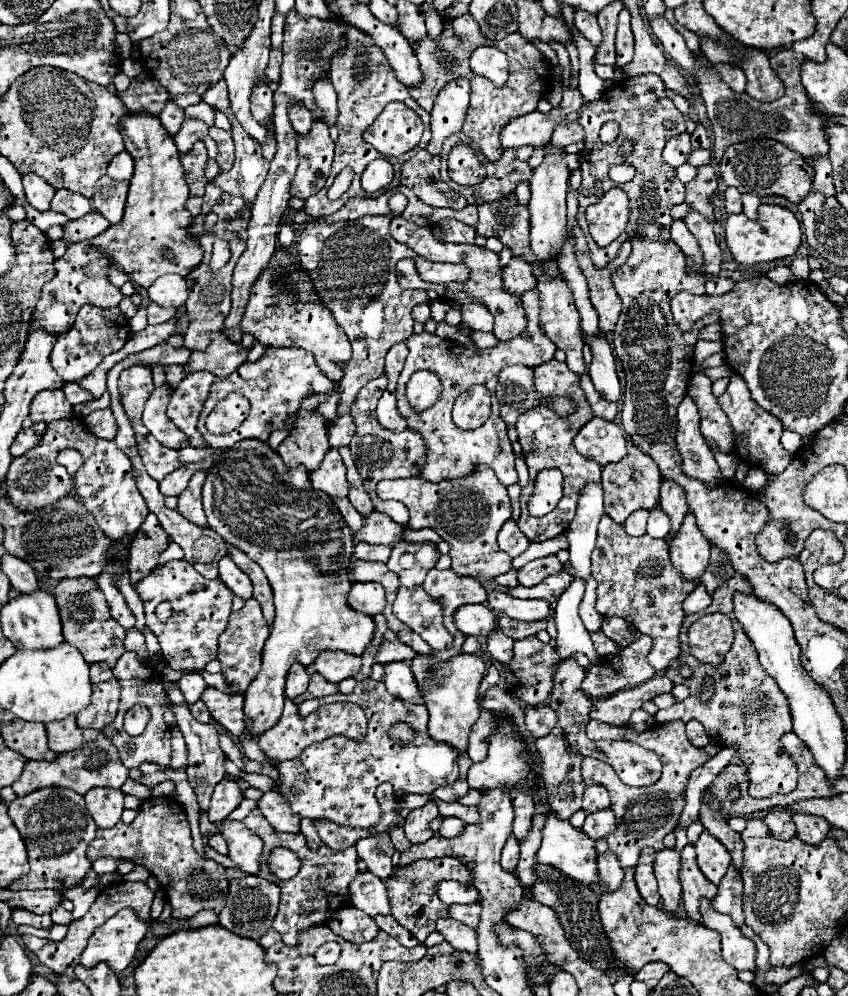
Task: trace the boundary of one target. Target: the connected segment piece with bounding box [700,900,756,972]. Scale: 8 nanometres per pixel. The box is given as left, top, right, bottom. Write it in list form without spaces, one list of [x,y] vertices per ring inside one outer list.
[[[706,900],[700,904],[700,914],[704,918],[704,926],[716,930],[722,936],[722,958],[736,970],[756,972],[756,946],[752,940],[742,936],[732,918],[728,914],[716,912]]]

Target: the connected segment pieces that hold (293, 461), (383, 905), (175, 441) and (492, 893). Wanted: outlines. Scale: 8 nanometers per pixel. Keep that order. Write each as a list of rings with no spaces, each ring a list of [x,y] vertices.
[[[308,396],[302,400],[298,410],[298,424],[294,432],[278,446],[278,454],[286,462],[286,466],[306,466],[308,470],[316,470],[330,450],[328,444],[328,428],[322,414],[316,412],[320,402],[326,396]]]
[[[364,872],[350,882],[350,906],[366,912],[368,916],[374,918],[378,914],[390,914],[388,902],[386,886],[378,876]]]
[[[164,384],[164,386],[156,388],[146,402],[144,426],[150,430],[150,434],[160,444],[170,446],[174,450],[180,450],[180,448],[186,448],[188,442],[186,442],[186,436],[166,416],[168,402],[170,402],[170,392],[168,392],[168,384]]]
[[[494,788],[494,790],[484,790],[482,792],[482,800],[476,806],[480,812],[480,822],[476,824],[466,824],[462,834],[454,836],[454,838],[442,838],[442,836],[434,836],[424,844],[418,846],[410,846],[408,850],[403,852],[400,857],[399,866],[403,867],[416,860],[422,858],[442,858],[442,856],[452,856],[462,860],[462,864],[470,870],[472,874],[472,882],[478,890],[482,890],[482,904],[486,904],[488,900],[502,900],[498,904],[504,904],[504,920],[506,922],[506,912],[516,910],[520,906],[520,900],[524,898],[522,894],[522,886],[518,882],[518,878],[514,878],[514,874],[506,874],[504,870],[500,870],[498,862],[500,862],[500,852],[506,844],[506,840],[512,834],[512,820],[514,820],[514,810],[512,810],[512,802],[510,802],[510,794],[506,790]]]

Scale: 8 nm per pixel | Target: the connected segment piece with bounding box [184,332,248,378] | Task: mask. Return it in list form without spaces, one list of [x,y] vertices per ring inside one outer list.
[[[222,332],[212,333],[210,340],[210,346],[206,350],[194,350],[190,354],[190,360],[184,364],[184,370],[188,374],[206,370],[218,378],[226,378],[242,362],[246,362],[248,350],[244,350],[241,344],[230,342]]]

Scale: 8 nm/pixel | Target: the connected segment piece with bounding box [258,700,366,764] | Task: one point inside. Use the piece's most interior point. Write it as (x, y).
(287, 740)

